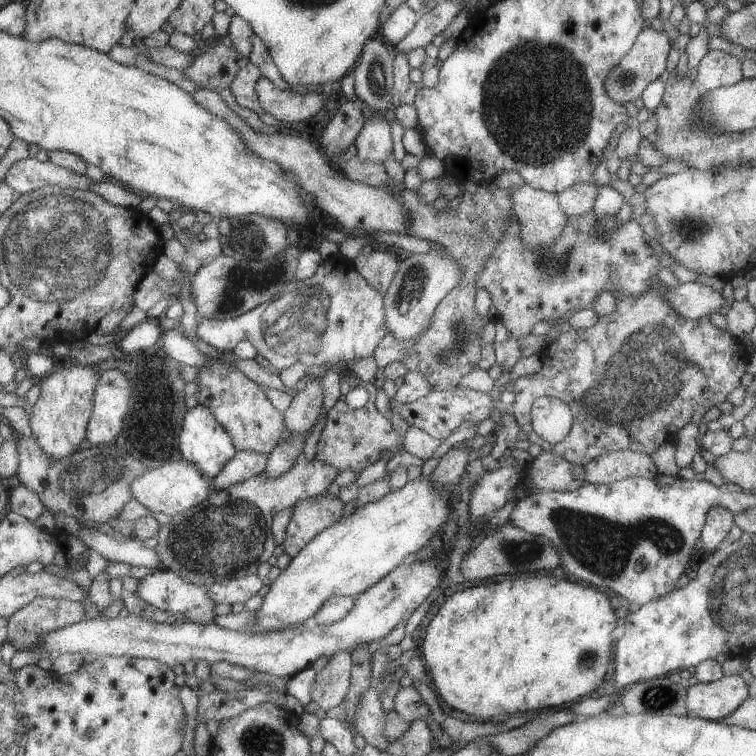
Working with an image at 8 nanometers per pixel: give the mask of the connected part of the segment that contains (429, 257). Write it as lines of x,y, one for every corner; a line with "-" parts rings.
429,249
425,253
412,253
411,256
398,261
398,268
382,298
382,307
384,310
385,326
389,334
397,340
404,341
412,339
429,328
431,318
448,292
456,286
462,277
462,270
456,260
447,253
437,253
437,249

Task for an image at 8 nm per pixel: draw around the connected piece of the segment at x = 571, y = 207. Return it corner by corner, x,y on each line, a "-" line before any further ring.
595,183
572,184
557,194
559,208
568,216
582,215
593,210
594,200
598,196

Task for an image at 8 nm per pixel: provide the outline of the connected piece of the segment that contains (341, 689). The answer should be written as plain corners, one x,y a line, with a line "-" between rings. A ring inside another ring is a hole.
347,651
328,656
326,664
314,674
310,700
325,709
337,706
345,698
350,683
352,658

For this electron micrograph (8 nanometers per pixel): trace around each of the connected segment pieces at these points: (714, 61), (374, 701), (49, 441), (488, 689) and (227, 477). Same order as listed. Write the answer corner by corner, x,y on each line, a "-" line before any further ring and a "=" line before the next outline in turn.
725,51
707,52
699,60
696,68
695,81
706,90
726,87
741,79
741,62
=
367,688
361,695
353,726
369,746
384,751
391,742
384,733
384,714
381,711
377,692
=
78,365
70,366
69,368
58,368
55,372
47,374
47,376
38,381
39,394
28,414
30,416
28,424
39,448
51,460
63,460
64,456
76,452
79,442
86,438
85,426
87,426
87,422
91,418
92,394
96,387
97,378
99,378
99,374
93,371
93,367
=
539,572
534,574
525,574
523,578
515,580
504,579
501,582
474,585
467,590
455,592
451,594
441,608
435,614
432,614
427,626
421,652
423,653
423,662
425,668
429,672
431,682
437,690
441,700
445,704
449,704
454,710
460,710
475,716
482,721
501,721
509,715
529,712
529,710
542,710
543,708
555,708
567,702
577,701
577,698
585,697
591,690
595,690
595,686
599,686
599,682
603,680
605,672
607,672
607,664
609,664
609,632
611,628
615,628
615,614
609,606
609,600
603,592
595,590
595,587
581,586
575,582
561,578
555,573
=
247,449
236,451
211,480
217,488
227,488
239,484
261,474
265,468
267,457
265,453

